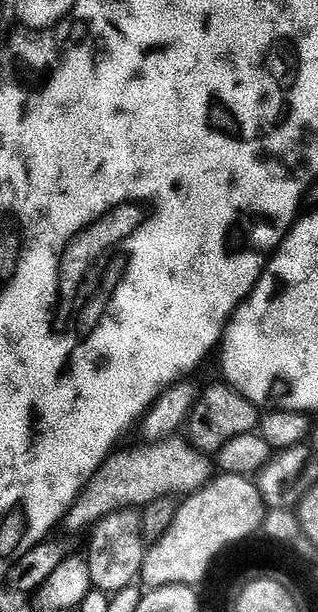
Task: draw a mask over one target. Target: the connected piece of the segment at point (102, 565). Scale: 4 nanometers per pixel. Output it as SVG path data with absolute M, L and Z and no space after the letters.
M125 509L112 512L93 526L86 564L89 568L90 585L96 591L115 596L138 581L147 551L147 540L143 538L143 522L140 516L142 515L134 509Z

